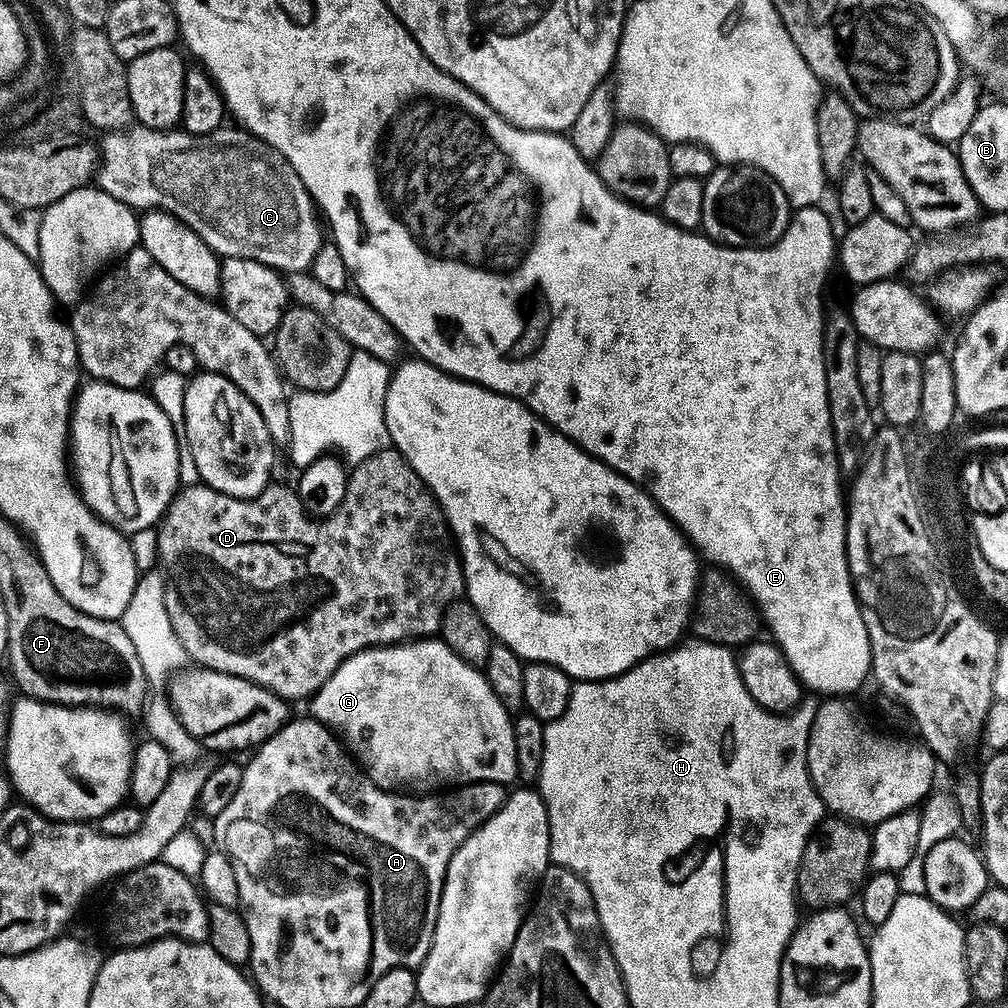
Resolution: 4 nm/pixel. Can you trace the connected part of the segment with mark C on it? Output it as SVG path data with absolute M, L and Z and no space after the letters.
M132 126L127 130L117 130L107 133L103 137L104 141L99 141L98 144L98 151L100 153L98 187L106 194L118 198L123 204L128 204L134 210L159 210L161 212L169 212L172 216L176 216L183 224L190 226L190 230L198 233L214 249L217 256L221 258L233 256L234 258L257 260L266 266L275 268L281 274L309 271L312 263L315 261L315 256L318 254L321 246L326 242L326 232L322 227L322 220L318 215L318 209L312 203L312 196L306 190L302 178L298 178L294 166L290 166L290 162L286 162L286 158L282 154L278 154L278 150L274 150L269 144L262 142L257 136L252 135L252 133L245 132L239 126L228 127L221 126L216 131L205 136L195 136L183 130L161 130L143 126Z

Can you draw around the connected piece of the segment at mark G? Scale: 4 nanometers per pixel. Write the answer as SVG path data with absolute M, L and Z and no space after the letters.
M425 638L423 640L413 640L402 644L389 644L387 648L367 648L364 652L354 654L350 658L346 658L342 662L342 666L338 666L338 670L334 670L334 674L330 674L330 678L316 691L316 695L311 697L312 704L311 715L319 720L325 728L331 730L346 745L347 751L358 761L365 776L369 776L379 788L387 788L389 792L398 792L401 794L428 794L433 790L444 790L449 786L459 786L461 784L477 784L478 782L494 782L495 784L511 785L511 780L517 779L516 775L516 755L514 754L514 734L512 733L513 717L502 706L502 702L498 702L498 698L494 694L494 690L490 690L488 680L485 678L483 671L479 667L468 664L462 658L458 658L458 654L454 654L454 650L450 650L450 646L446 646L444 641L439 638Z

